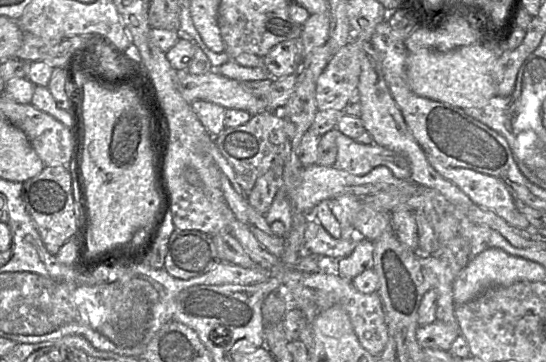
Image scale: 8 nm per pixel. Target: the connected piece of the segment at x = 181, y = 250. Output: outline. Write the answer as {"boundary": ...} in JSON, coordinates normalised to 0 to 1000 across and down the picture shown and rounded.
{"boundary":[[[321,633],[310,660],[300,740],[321,768],[348,771],[383,751],[405,721],[386,649]]]}

